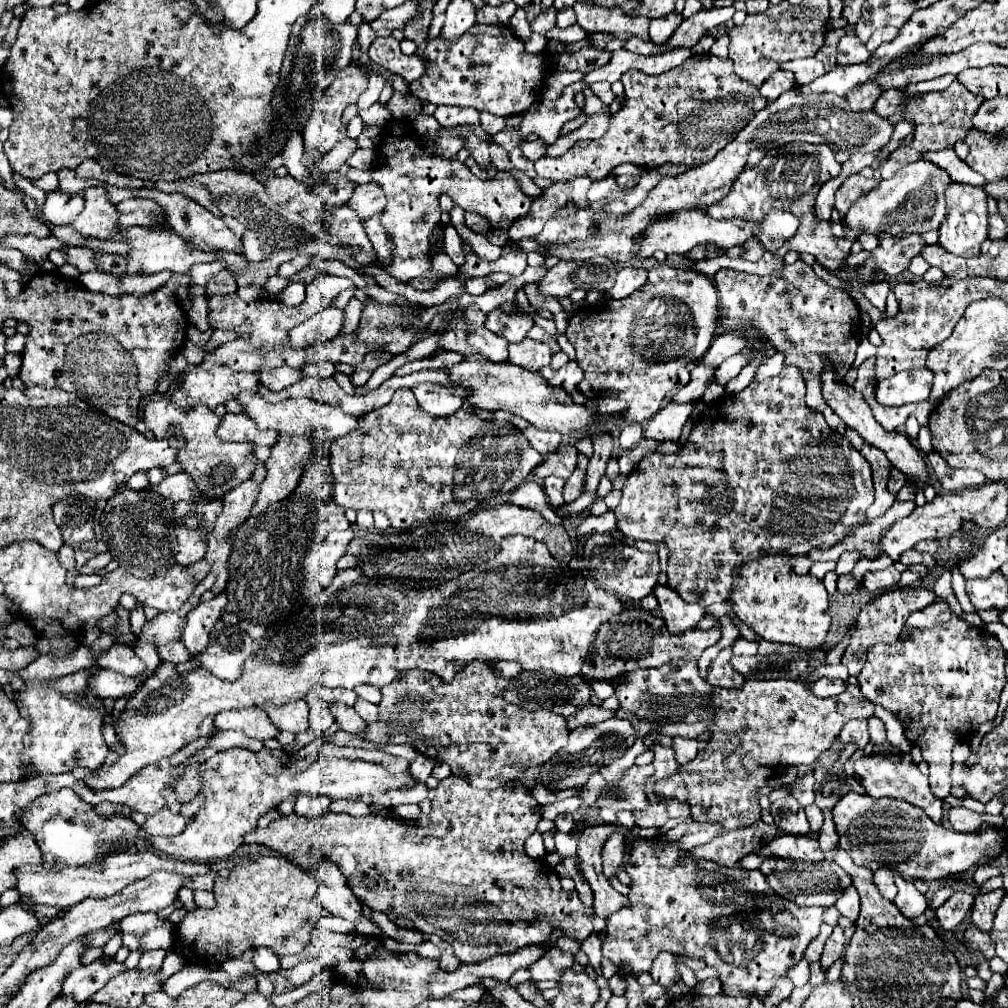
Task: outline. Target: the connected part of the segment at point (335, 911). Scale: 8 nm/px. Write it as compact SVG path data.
M323 858L315 866L315 880L319 884L319 890L315 894L317 904L325 906L333 916L345 918L353 924L363 918L363 908L359 900L353 896L343 874L337 870L337 866L333 866L333 862Z

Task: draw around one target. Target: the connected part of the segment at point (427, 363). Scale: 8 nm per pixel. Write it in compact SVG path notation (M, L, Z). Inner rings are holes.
M440 350L434 357L417 359L406 363L397 369L398 376L404 376L421 370L435 370L445 366L452 366L465 359L465 356L457 352Z

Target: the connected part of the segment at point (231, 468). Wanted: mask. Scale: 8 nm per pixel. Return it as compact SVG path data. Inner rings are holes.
M163 396L161 400L149 400L145 406L143 422L145 426L155 434L155 438L177 438L185 440L185 446L177 454L177 462L181 464L183 472L189 474L195 482L195 492L201 500L221 500L229 490L237 488L243 480L247 480L255 470L255 456L253 456L253 444L251 442L223 442L217 438L217 426L219 416L203 406L191 406L191 408L177 408L169 396ZM171 426L177 426L179 432L171 432Z

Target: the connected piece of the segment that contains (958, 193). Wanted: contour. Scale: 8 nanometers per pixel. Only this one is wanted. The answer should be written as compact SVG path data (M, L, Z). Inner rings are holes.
M969 184L949 186L947 198L947 216L939 228L939 244L955 256L975 256L979 254L981 244L987 240L987 192L973 188Z

